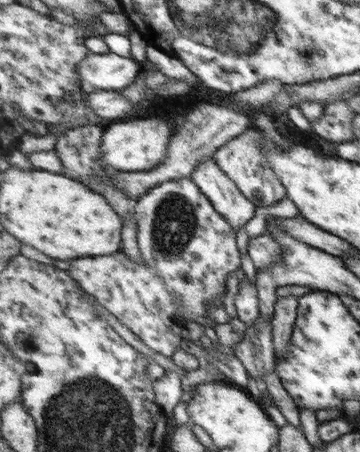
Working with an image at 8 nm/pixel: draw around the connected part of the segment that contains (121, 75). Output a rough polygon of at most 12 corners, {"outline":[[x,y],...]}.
{"outline":[[116,53],[86,56],[78,67],[87,93],[118,92],[141,75]]}

